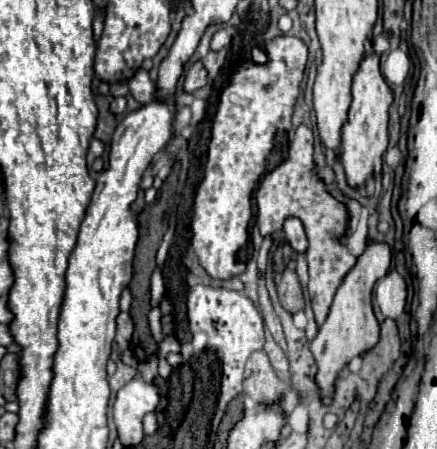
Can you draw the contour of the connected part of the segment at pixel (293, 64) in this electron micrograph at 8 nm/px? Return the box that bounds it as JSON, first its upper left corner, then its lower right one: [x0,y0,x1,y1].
[191,35,309,281]

